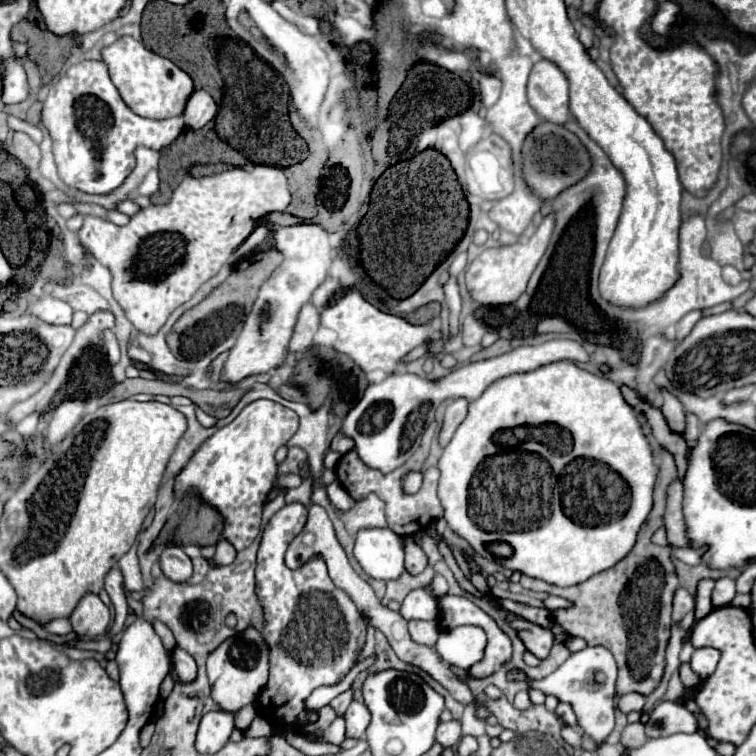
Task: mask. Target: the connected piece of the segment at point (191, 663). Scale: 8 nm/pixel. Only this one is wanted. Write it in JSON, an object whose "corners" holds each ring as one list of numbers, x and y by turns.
{"corners":[[176,647,176,651,172,653,172,661,174,661,174,669,180,675,180,679,184,683,192,683,198,677,198,667,196,661,180,647]]}

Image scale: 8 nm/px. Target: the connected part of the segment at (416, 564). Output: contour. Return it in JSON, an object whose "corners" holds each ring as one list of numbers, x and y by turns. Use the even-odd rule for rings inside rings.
{"corners":[[413,535,405,537,405,541,404,567,406,567,406,571,408,571,410,575,418,575,418,573,422,573,422,571,424,571,424,567,426,567,424,551,418,547,418,544,413,539]]}

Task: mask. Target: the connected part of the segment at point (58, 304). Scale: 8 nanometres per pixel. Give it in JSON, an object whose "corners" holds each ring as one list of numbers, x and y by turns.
{"corners":[[44,297,38,299,36,303,32,303,26,313,40,317,42,321,50,323,50,325,70,325,72,323,72,307,60,299,54,297]]}

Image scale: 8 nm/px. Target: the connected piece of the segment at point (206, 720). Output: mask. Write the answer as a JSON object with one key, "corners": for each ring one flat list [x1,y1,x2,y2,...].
{"corners":[[210,711,202,717,196,737,198,753,220,751,234,731,234,715,226,711]]}

